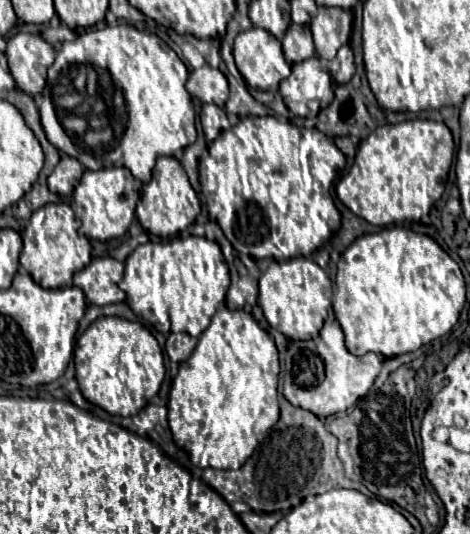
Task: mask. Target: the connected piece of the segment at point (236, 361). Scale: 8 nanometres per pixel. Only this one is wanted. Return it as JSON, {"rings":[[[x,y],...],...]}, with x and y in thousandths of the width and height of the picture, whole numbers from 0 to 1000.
{"rings":[[[470,573],[449,596],[445,614],[423,629],[402,674],[381,685],[364,723],[355,764],[360,798],[377,835],[402,846],[402,858],[415,873],[466,880],[509,876],[594,785],[591,704],[594,663],[572,625],[555,618],[538,592],[521,581],[487,581],[483,573]]]}

